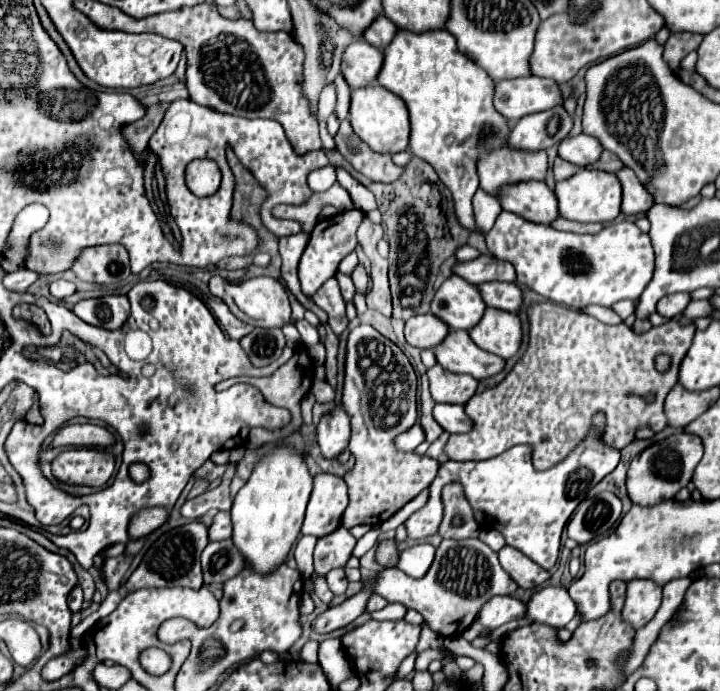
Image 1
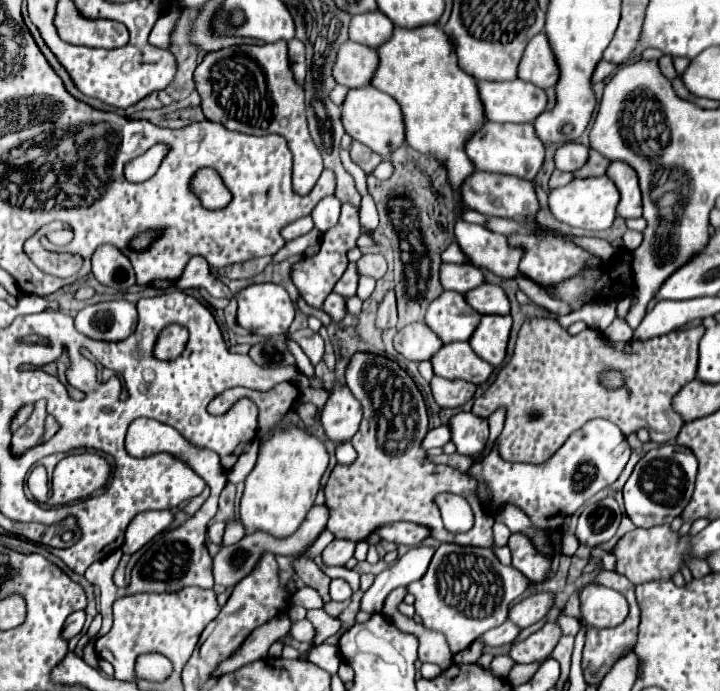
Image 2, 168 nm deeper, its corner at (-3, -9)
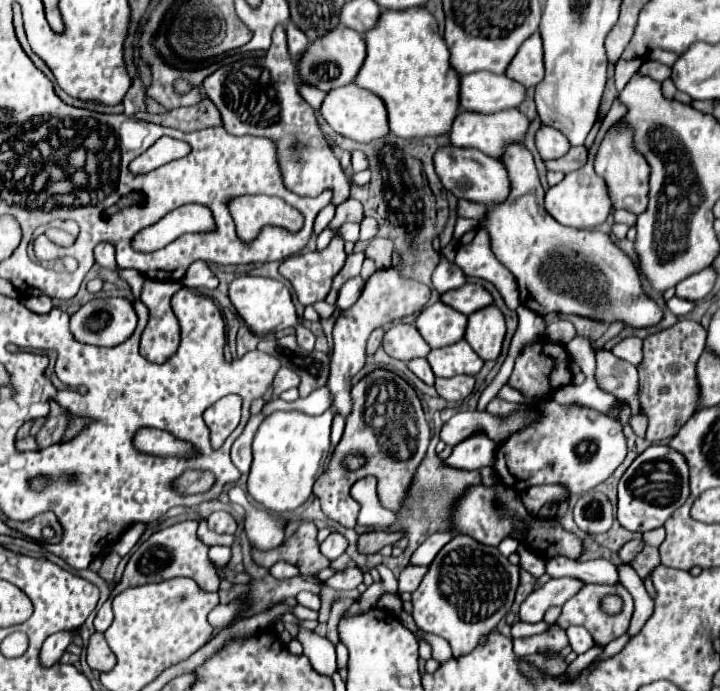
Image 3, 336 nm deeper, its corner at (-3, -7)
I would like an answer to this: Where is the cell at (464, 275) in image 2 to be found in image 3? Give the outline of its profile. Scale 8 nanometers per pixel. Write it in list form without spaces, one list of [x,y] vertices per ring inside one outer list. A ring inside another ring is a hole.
[[[438,237],[434,239],[432,245],[433,248],[440,253],[441,259],[438,268],[436,268],[434,274],[432,274],[432,284],[434,284],[434,288],[436,288],[440,294],[444,294],[444,292],[448,292],[448,290],[454,290],[454,288],[462,286],[462,284],[466,282],[466,276],[464,276],[464,272],[462,272],[456,264],[450,264],[450,262],[444,260]]]

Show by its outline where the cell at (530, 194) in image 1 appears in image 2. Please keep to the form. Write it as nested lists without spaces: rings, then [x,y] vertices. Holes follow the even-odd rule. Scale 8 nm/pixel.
[[[474,172],[462,184],[462,200],[468,208],[478,210],[486,216],[498,216],[498,218],[536,218],[536,214],[540,212],[540,202],[538,202],[532,182],[520,180],[516,176]]]

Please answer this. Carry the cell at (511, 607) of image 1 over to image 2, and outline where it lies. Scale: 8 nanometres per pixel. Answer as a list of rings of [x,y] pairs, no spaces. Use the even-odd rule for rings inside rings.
[[[534,594],[534,596],[528,596],[524,598],[522,602],[514,604],[508,612],[508,620],[512,624],[516,624],[518,628],[528,628],[536,622],[540,622],[546,612],[550,610],[554,598],[550,594]]]

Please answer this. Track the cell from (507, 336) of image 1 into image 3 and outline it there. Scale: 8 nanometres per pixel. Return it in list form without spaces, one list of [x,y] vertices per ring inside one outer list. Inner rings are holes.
[[[490,304],[468,316],[464,340],[482,360],[496,360],[506,334],[502,312]]]

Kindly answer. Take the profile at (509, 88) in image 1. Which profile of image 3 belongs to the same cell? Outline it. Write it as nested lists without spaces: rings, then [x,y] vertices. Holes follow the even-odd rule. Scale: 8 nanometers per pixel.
[[[474,72],[460,76],[460,108],[468,112],[492,114],[516,108],[524,100],[526,88],[508,76]]]

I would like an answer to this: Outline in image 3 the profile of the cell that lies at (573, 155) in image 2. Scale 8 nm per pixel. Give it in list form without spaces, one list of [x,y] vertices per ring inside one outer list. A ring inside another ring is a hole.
[[[542,124],[536,132],[536,148],[538,148],[542,160],[554,160],[554,158],[564,156],[568,152],[570,144],[558,130]]]

